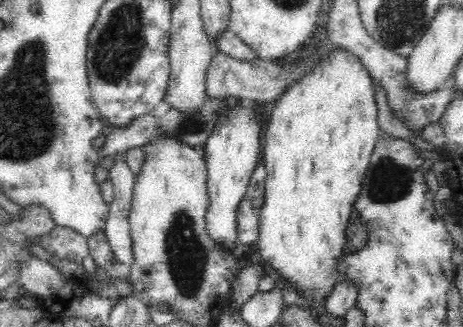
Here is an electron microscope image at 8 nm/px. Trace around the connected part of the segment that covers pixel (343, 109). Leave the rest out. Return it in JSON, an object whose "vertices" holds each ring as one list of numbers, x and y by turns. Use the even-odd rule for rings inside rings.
{"vertices":[[333,47,333,50,323,57,324,61,318,60,311,70,304,74,298,81,294,82,288,90,276,99,276,107,272,107,272,115,267,119,266,145,264,145,264,165,267,171,262,208,258,210,259,215,259,239,258,249,264,261,270,263,276,273,287,281,287,287,298,287,304,297,308,299,324,299,328,293,332,293,332,287,338,284,337,264,346,257,346,229,348,223,354,219,354,202,361,193,362,180,365,178,366,170,369,168,372,152,378,139,378,107,374,98,372,88,373,78,370,78,368,70,361,59,350,54,342,48]]}

